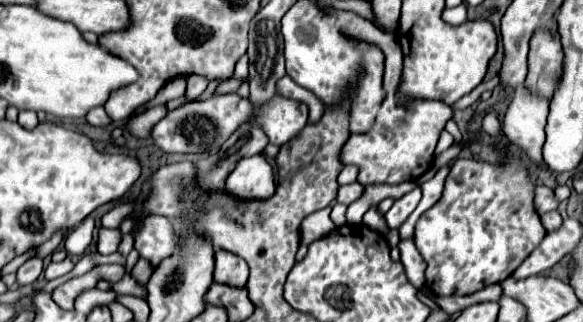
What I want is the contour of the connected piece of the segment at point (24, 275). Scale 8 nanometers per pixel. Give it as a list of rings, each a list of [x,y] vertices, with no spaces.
[[[38,258],[27,260],[16,273],[16,281],[19,287],[33,283],[44,271],[43,261]]]

